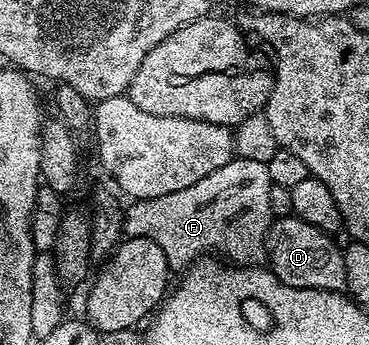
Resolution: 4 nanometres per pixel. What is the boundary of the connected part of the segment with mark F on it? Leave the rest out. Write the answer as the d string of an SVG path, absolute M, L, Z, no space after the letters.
M236 156L226 166L214 170L214 173L208 174L206 178L185 190L174 191L162 198L133 201L124 212L124 232L127 237L144 237L158 243L166 255L169 269L174 272L187 269L200 257L210 253L224 254L226 256L223 257L238 266L258 266L267 257L266 237L274 220L270 210L272 186L267 164L247 156Z

